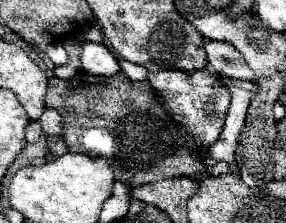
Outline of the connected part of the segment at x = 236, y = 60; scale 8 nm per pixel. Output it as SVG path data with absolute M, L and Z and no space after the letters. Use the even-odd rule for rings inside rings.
M204 41L204 49L208 55L208 63L210 67L222 75L222 77L230 77L230 79L244 79L244 81L256 81L254 71L246 65L246 61L242 59L242 55L234 49L234 45L230 43L222 43L222 41Z

